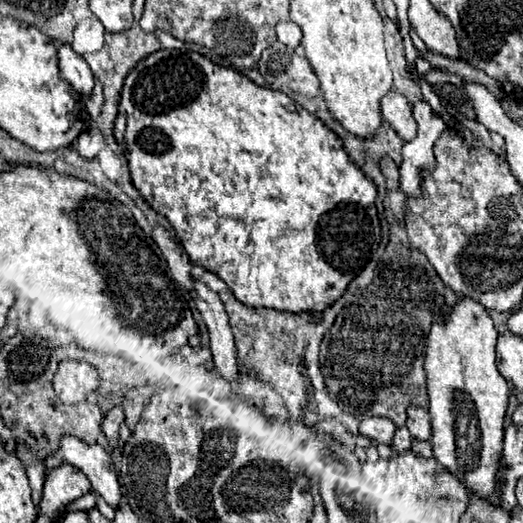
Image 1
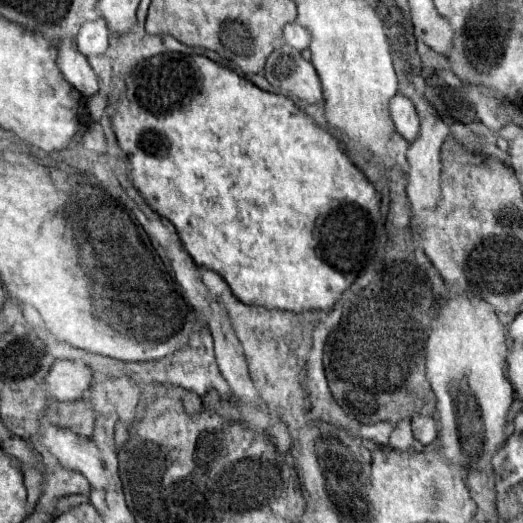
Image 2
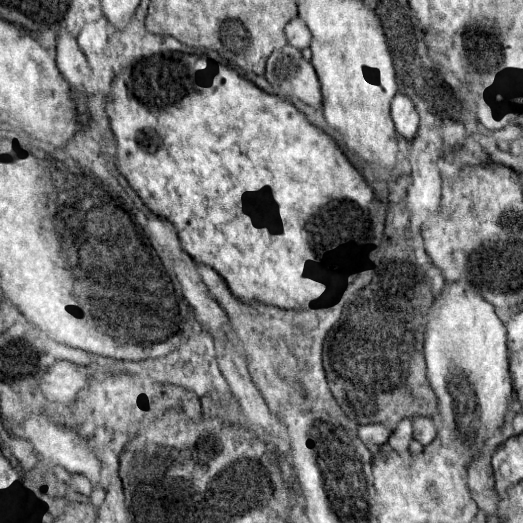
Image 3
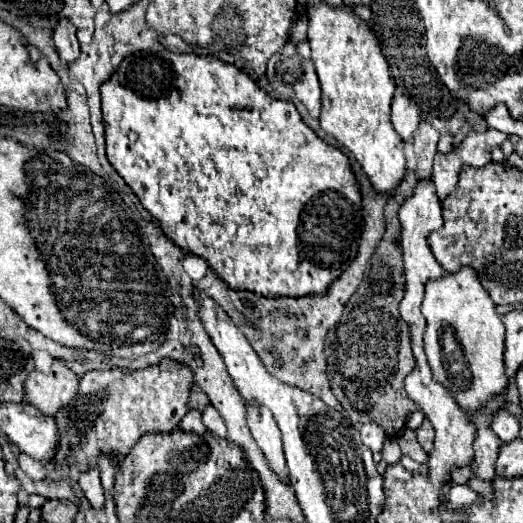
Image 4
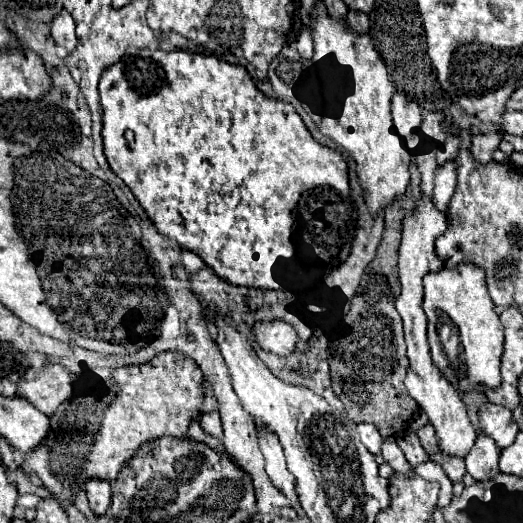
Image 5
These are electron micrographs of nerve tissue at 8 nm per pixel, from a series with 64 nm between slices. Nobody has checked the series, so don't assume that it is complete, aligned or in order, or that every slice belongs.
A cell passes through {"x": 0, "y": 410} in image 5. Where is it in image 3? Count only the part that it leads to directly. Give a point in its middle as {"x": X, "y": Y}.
{"x": 60, "y": 445}

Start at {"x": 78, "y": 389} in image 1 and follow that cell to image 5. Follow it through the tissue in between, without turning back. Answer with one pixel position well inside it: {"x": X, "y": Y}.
{"x": 47, "y": 388}

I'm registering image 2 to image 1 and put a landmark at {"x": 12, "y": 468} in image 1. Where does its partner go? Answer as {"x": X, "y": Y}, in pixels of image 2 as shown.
{"x": 7, "y": 465}

